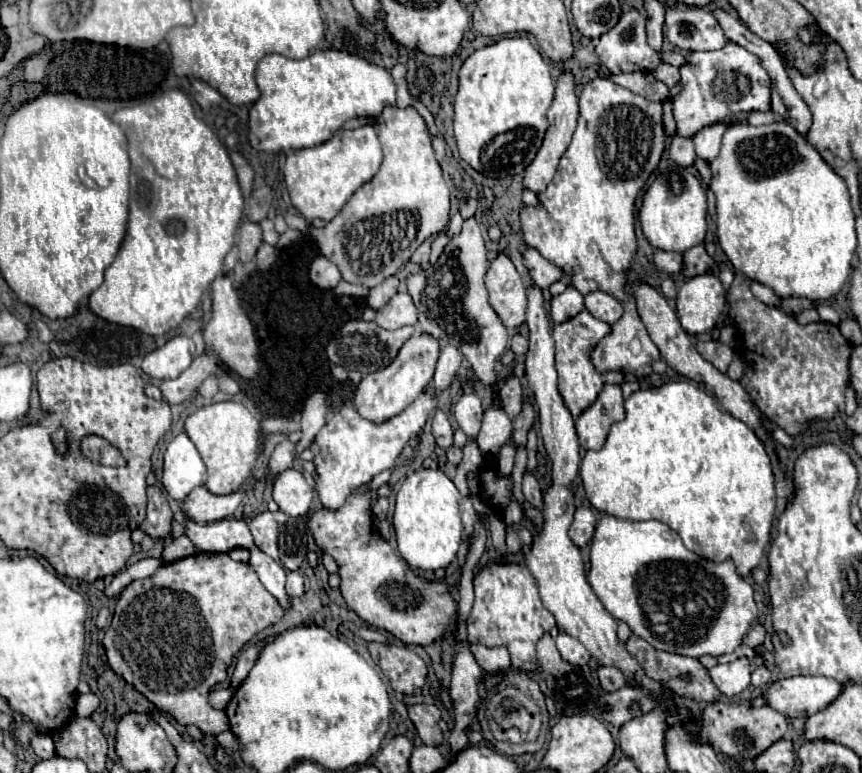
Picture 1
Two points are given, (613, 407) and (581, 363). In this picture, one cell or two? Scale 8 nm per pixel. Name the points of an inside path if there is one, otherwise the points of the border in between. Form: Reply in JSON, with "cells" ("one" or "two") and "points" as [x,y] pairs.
{"cells":"two","points":[[574,418],[577,418],[595,401],[603,385],[610,383],[621,386]]}

